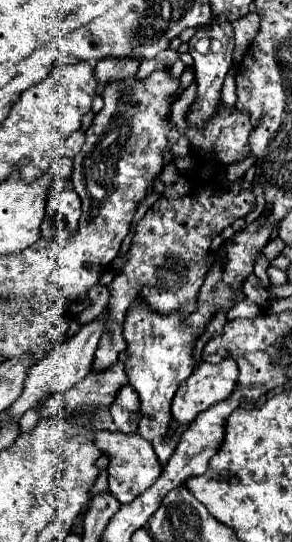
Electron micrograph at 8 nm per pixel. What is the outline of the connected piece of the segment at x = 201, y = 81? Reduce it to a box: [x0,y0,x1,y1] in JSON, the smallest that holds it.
[188,23,234,125]

